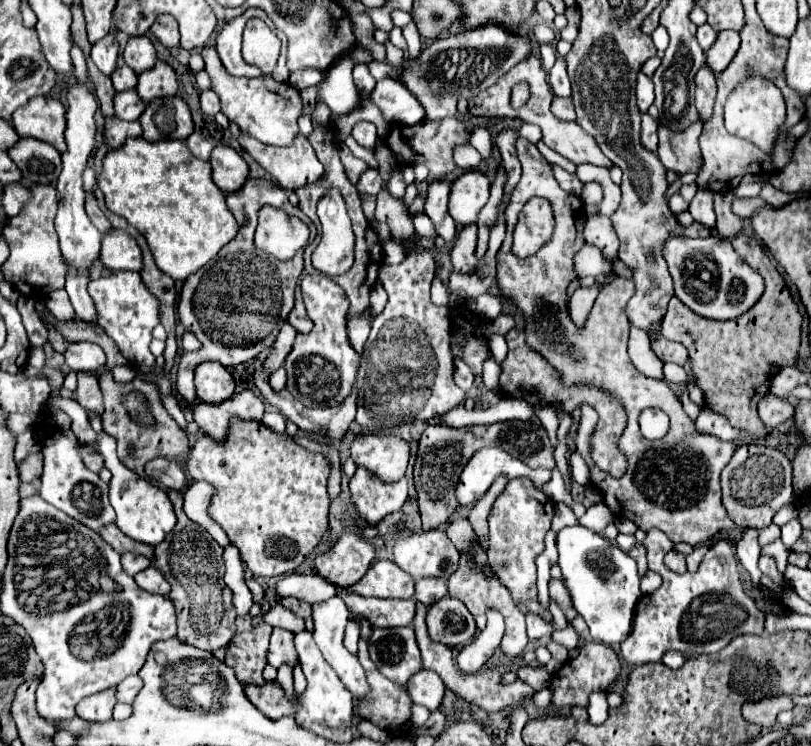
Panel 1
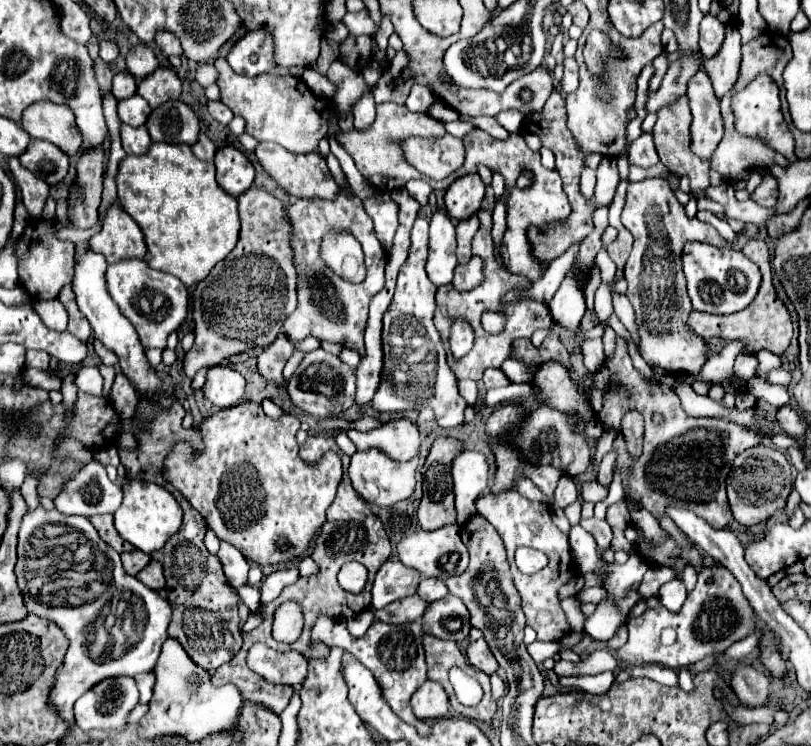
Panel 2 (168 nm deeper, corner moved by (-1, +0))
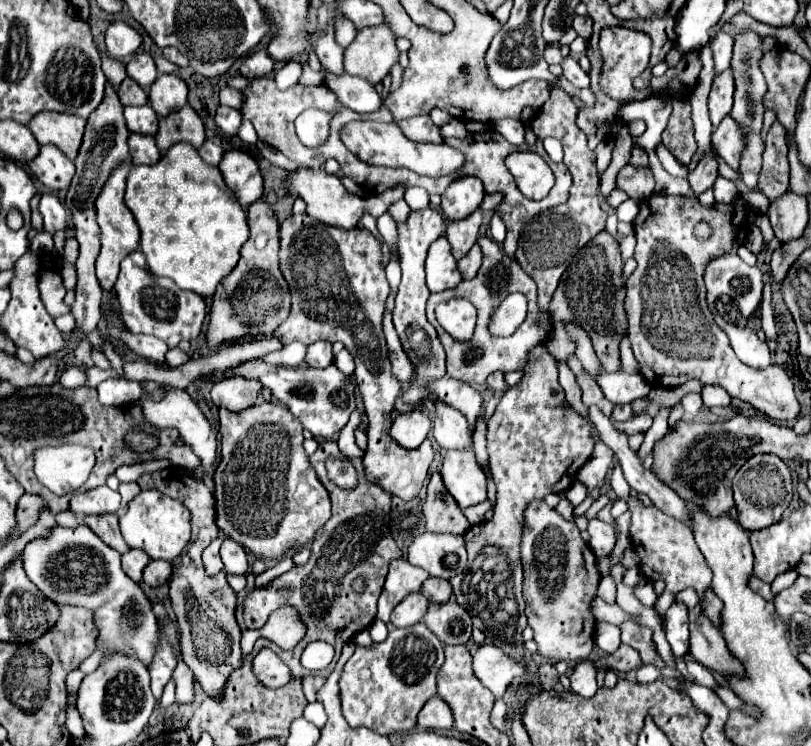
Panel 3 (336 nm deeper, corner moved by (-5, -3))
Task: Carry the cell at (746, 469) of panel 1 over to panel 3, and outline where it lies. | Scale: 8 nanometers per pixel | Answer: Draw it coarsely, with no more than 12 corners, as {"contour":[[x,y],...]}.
{"contour":[[754,455],[736,473],[738,523],[780,521],[792,501],[790,469]]}

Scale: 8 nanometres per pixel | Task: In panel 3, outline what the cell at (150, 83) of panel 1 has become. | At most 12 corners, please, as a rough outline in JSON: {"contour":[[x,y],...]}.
{"contour":[[160,75],[148,91],[158,117],[186,105],[178,75]]}

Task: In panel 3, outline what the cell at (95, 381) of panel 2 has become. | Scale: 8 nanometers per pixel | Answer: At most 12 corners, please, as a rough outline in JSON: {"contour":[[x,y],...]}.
{"contour":[[106,379],[98,387],[102,405],[130,405],[142,397],[138,381]]}

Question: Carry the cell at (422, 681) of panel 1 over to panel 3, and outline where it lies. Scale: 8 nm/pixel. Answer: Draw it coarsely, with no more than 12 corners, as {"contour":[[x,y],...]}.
{"contour":[[438,695],[418,713],[418,729],[448,729],[452,711]]}

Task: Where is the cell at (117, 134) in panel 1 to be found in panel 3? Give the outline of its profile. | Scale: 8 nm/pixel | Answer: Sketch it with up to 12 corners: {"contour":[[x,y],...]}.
{"contour":[[130,133],[134,165],[154,165],[160,159],[154,135]]}

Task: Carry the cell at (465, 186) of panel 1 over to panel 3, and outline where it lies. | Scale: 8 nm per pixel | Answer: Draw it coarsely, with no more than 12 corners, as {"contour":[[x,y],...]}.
{"contour":[[476,177],[456,179],[442,211],[458,221],[480,209],[486,191]]}

